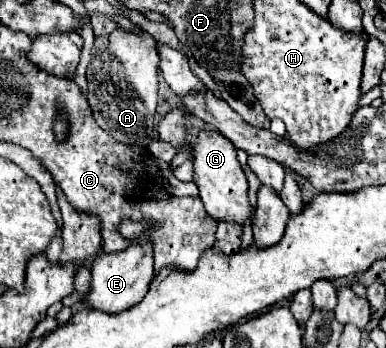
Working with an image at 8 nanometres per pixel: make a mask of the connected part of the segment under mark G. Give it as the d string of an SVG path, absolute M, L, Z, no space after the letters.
M202 130L196 138L196 142L192 144L192 164L194 164L194 184L200 190L204 210L212 218L244 224L254 214L254 210L250 208L250 202L248 202L246 176L236 158L236 148L228 138L224 138L216 130Z

